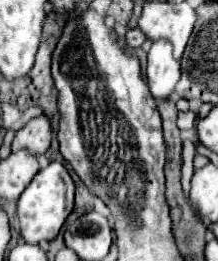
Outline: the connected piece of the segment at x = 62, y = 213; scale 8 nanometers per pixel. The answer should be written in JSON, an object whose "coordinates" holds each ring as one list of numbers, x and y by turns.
{"coordinates":[[51,161,45,169,41,169,17,201,17,217,19,217,19,229,23,239,27,243,55,239,67,215,73,211,73,193,75,193,75,185,63,163]]}

